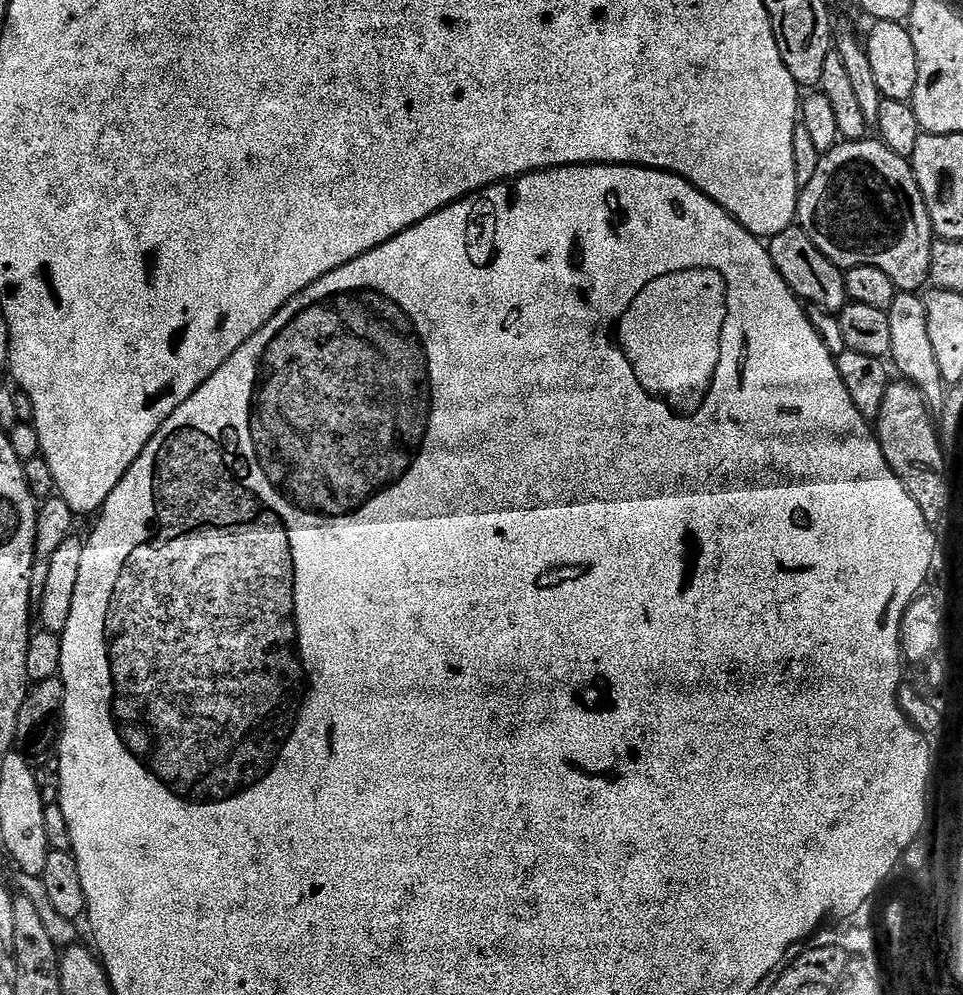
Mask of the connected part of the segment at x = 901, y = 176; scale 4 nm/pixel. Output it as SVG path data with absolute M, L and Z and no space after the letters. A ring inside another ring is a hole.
M879 139L844 140L833 144L829 152L823 153L818 162L818 170L814 170L814 178L810 178L810 182L801 187L800 200L796 203L796 220L799 227L803 228L804 233L810 238L810 242L814 242L814 246L818 246L818 250L822 250L822 254L826 254L826 258L830 258L830 262L837 264L841 270L854 266L878 266L878 270L882 270L882 274L886 274L890 282L894 282L896 289L901 292L919 293L929 283L930 250L934 233L924 196L920 193L911 163L905 157L894 154L894 150L887 148Z

